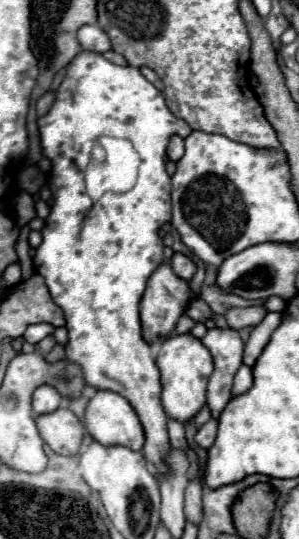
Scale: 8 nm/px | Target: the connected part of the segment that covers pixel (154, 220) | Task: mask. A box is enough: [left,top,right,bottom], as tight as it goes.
[33,52,191,478]

